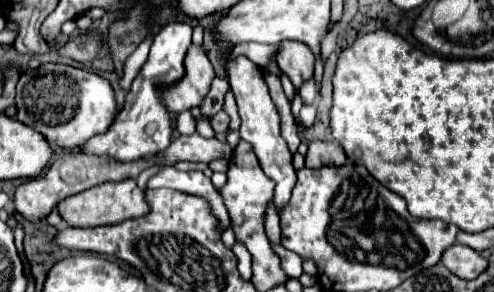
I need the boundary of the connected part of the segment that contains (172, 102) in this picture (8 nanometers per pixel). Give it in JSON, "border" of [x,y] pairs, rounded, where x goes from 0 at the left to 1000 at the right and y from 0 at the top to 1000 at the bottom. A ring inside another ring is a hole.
{"border":[[[387,154],[374,202],[370,271],[362,284],[350,284],[346,298],[326,298],[330,360],[346,387],[379,380],[391,360],[403,366],[431,271],[435,271],[435,250],[415,188],[415,168]]]}

